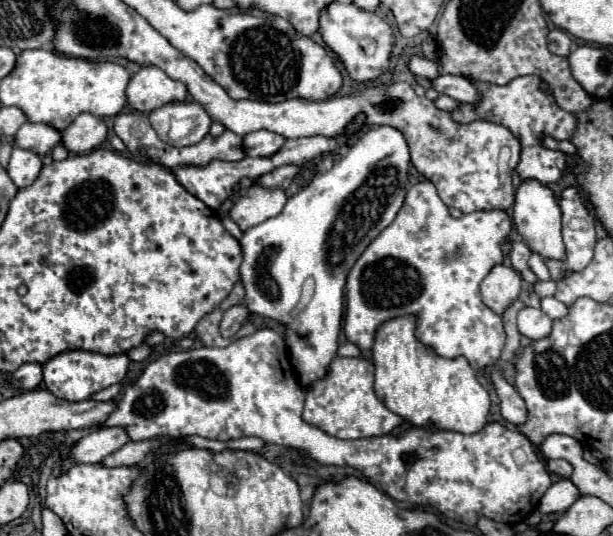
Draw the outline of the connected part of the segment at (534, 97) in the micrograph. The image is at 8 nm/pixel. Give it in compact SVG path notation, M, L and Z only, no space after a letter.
M519 76L505 86L487 84L481 80L471 80L475 88L479 88L479 104L459 104L451 116L459 124L469 124L471 120L487 120L495 124L503 124L509 128L521 142L521 160L515 168L521 180L539 180L541 184L555 184L563 172L567 170L567 156L561 150L549 150L543 146L543 138L551 136L555 140L571 140L575 132L577 118L555 104L555 98L549 92L541 90L539 76Z

